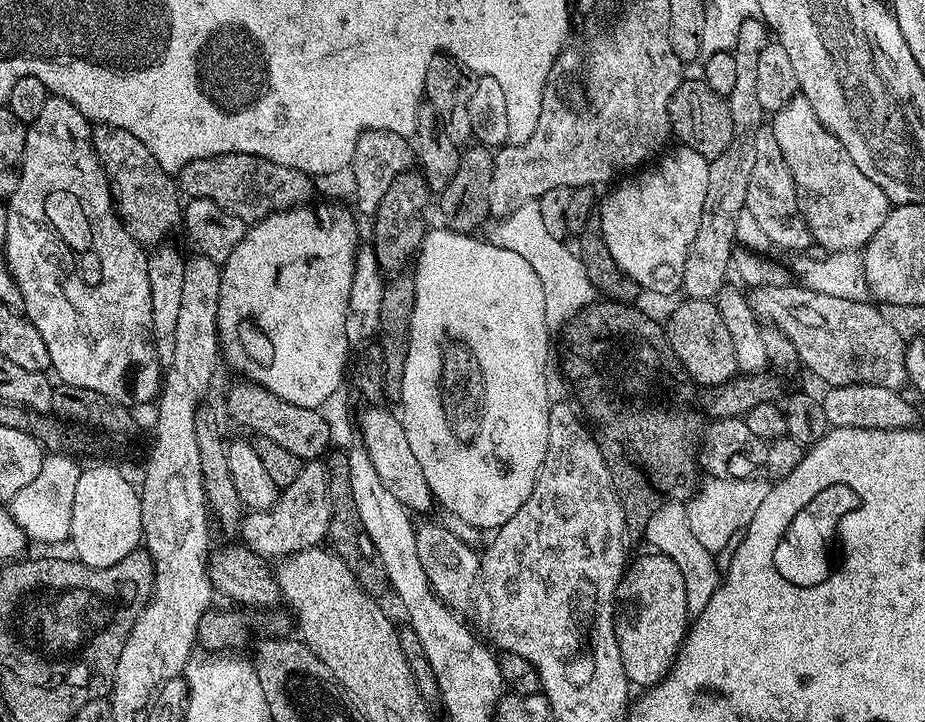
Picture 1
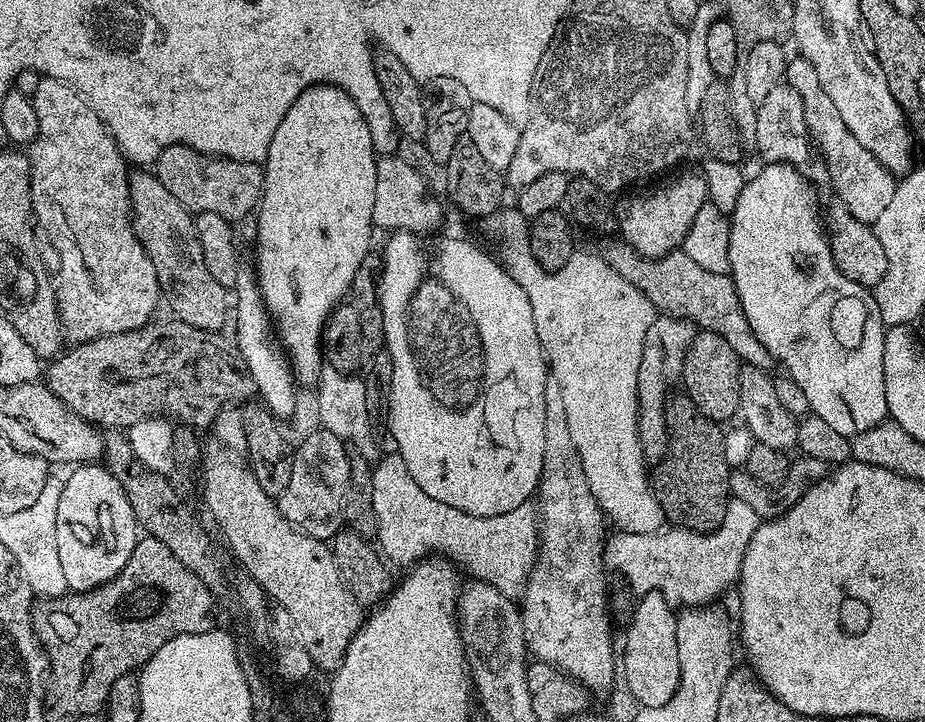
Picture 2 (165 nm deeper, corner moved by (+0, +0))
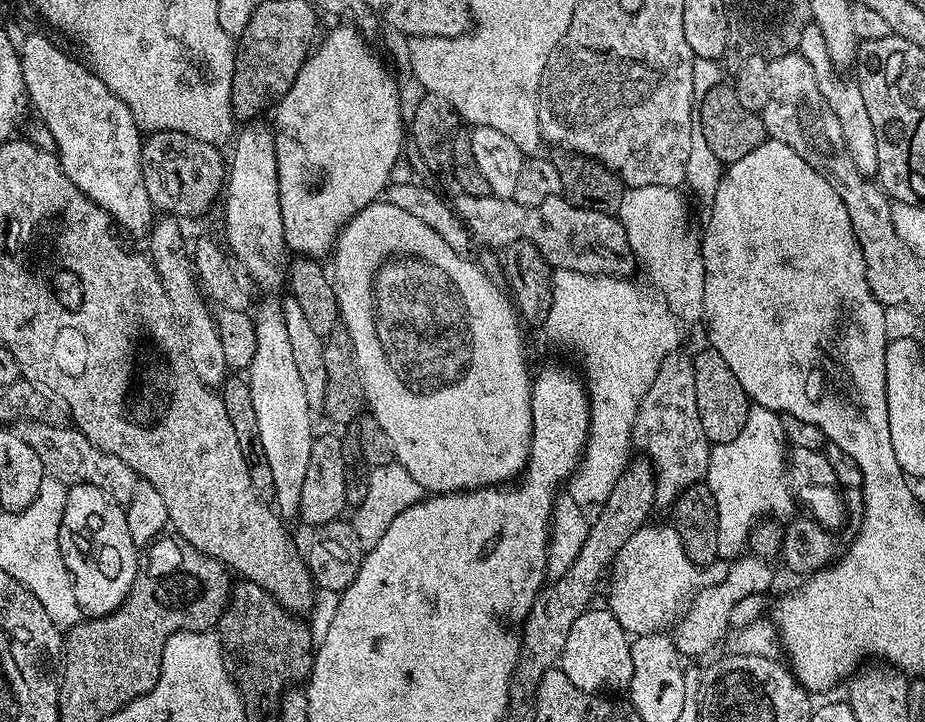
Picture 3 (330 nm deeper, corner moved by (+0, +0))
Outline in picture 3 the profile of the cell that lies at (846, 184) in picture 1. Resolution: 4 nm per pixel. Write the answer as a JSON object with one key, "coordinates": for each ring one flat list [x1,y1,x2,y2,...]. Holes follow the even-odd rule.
{"coordinates":[[814,22,808,24,803,31,798,51,802,58,806,58,806,62,810,62,810,67,814,69,814,78,818,81,818,90,834,110,838,122,842,122,842,138,846,138,846,146,850,150,850,156,854,158,854,166,858,166,863,176,875,177,878,170,878,146,870,114,866,114,866,102,862,102,862,90,858,90,858,86,851,79,843,80,836,73,838,65,832,59,830,49,826,47,826,37]]}

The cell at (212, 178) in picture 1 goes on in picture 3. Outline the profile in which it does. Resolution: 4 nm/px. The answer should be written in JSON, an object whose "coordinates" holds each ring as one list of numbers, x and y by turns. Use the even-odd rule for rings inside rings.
{"coordinates":[[153,132,140,145,142,178,153,209,173,218,200,216,221,199,226,187,226,156,217,145,181,132]]}

